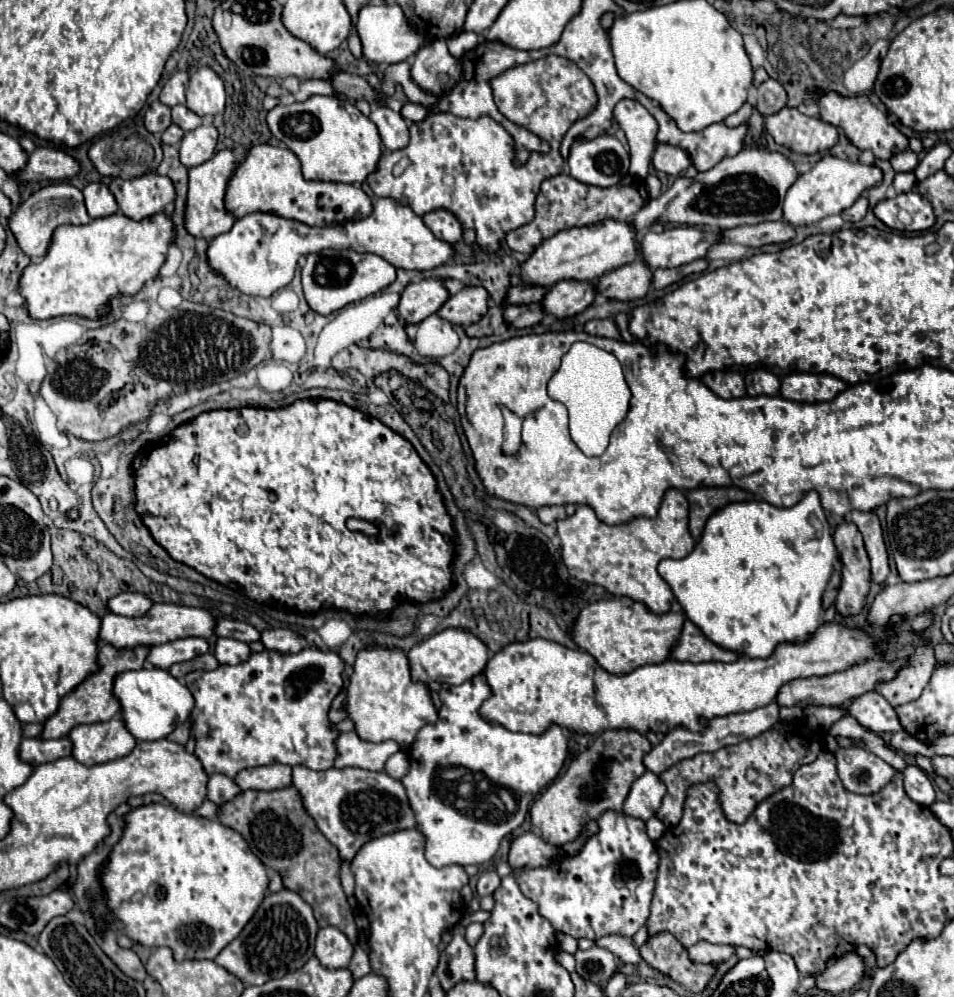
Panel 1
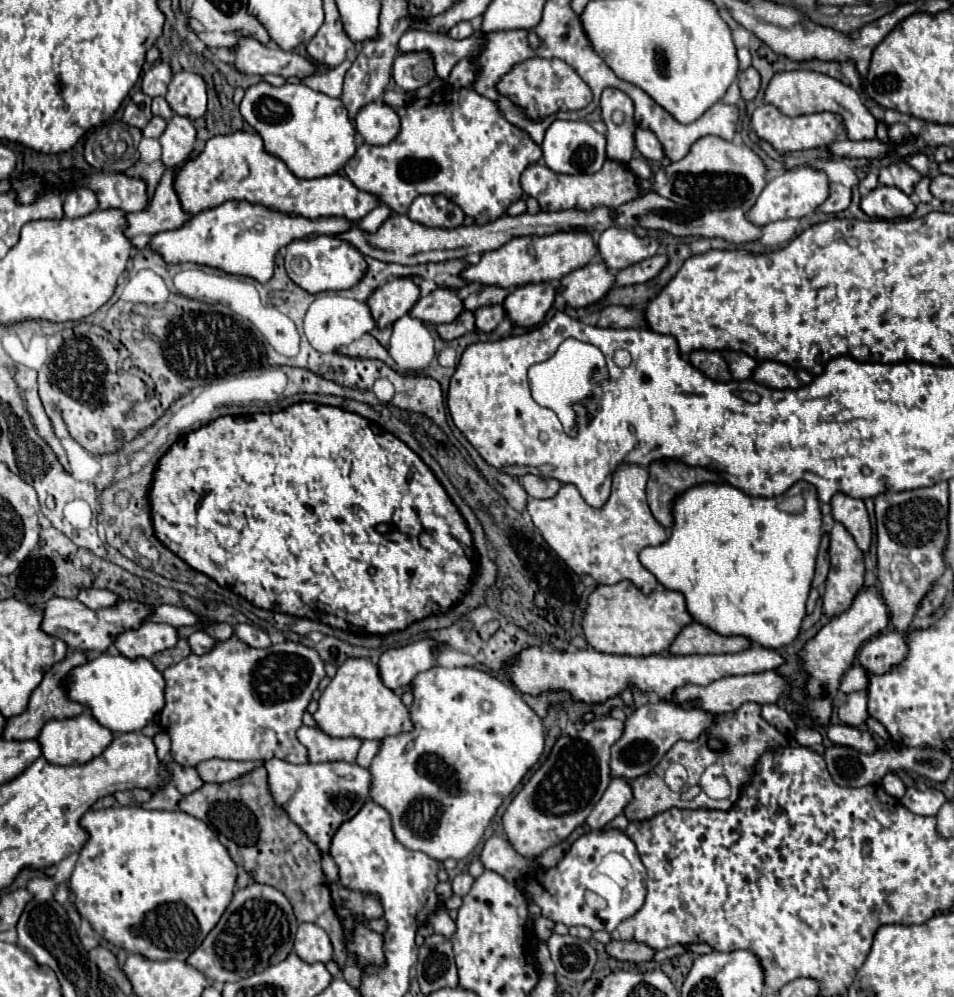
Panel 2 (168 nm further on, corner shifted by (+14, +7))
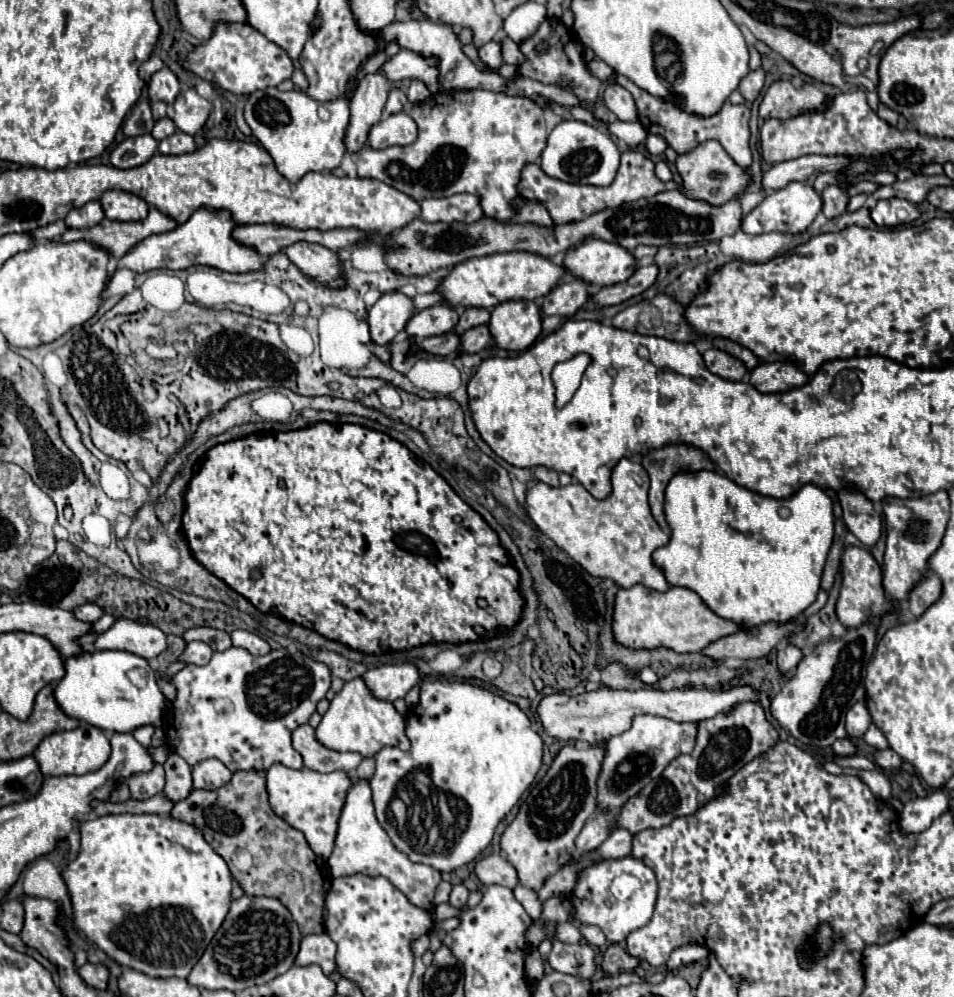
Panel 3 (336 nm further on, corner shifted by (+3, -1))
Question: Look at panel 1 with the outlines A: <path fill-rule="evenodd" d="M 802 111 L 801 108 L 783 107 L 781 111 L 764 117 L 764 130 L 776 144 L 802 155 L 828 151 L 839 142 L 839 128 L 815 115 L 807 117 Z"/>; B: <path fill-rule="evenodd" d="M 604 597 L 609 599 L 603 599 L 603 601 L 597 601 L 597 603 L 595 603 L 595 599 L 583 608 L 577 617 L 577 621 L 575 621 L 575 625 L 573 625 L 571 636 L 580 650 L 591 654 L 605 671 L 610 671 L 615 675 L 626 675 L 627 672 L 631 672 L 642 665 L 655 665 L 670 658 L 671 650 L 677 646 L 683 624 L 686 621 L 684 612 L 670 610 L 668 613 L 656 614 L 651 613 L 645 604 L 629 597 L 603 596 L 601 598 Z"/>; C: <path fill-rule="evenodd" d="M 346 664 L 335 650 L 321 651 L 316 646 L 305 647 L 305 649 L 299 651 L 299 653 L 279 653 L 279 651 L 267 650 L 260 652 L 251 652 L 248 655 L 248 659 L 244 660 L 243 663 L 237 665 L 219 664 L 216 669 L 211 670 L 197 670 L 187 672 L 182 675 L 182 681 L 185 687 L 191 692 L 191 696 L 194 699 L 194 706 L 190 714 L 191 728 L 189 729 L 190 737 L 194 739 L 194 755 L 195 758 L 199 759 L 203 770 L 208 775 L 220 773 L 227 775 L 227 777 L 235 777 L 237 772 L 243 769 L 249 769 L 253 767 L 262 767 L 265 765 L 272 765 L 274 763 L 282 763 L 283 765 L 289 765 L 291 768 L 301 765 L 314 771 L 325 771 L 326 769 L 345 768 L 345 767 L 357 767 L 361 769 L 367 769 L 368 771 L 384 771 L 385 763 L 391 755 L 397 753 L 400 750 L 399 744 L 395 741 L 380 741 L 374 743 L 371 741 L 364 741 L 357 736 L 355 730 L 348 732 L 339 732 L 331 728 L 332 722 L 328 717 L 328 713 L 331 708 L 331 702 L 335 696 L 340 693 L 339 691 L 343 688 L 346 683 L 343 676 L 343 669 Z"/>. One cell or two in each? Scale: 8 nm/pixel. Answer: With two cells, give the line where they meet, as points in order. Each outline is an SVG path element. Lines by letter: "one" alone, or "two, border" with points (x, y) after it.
A: one
B: one
C: two, border (339, 732), (334, 741), (336, 751), (333, 759), (334, 765)

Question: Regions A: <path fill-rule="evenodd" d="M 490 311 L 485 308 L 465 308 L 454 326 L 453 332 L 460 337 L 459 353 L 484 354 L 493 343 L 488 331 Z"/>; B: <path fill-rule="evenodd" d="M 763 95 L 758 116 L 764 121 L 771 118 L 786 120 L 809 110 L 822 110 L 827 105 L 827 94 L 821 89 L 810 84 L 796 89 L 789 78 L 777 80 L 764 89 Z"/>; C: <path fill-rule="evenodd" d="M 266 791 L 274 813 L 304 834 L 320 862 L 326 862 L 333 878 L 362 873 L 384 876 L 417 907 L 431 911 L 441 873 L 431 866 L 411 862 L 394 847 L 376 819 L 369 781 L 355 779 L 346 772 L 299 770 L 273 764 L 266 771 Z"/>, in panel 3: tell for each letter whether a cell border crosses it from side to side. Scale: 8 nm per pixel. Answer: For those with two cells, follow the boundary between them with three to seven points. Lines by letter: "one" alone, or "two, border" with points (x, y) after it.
A: two, border (486, 325), (470, 327), (459, 335)
B: one
C: two, border (353, 778), (351, 786), (343, 799), (343, 806), (337, 819), (335, 840), (326, 861)

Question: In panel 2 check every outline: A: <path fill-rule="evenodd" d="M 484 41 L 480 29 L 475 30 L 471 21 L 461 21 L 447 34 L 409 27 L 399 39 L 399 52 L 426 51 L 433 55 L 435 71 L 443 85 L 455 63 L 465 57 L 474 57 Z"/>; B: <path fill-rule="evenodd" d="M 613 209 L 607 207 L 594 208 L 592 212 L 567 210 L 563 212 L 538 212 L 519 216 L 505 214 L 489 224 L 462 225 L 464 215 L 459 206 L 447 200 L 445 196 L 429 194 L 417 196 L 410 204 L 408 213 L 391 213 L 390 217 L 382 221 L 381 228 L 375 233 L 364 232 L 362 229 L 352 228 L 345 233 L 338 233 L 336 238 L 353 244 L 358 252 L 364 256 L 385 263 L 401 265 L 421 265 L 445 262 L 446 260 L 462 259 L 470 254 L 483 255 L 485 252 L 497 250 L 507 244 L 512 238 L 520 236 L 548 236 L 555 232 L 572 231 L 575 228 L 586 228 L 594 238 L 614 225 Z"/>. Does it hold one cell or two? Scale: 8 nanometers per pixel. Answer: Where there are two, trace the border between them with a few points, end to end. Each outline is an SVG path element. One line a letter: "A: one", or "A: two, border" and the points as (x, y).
A: two, border (476, 31), (463, 39), (454, 39), (446, 34)
B: two, border (405, 214), (427, 227), (451, 228), (459, 224), (461, 225)

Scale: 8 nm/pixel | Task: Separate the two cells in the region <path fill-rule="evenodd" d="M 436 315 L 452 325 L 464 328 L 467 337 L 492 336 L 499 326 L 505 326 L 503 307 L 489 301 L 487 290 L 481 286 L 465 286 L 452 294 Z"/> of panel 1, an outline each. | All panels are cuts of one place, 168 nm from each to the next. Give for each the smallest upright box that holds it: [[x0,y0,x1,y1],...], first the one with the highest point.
[[436,286,489,327],[464,301,505,338]]

